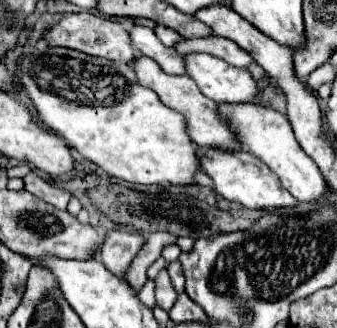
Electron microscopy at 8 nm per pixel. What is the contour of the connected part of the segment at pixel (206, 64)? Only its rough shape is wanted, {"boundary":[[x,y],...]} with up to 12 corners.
{"boundary":[[210,54],[186,56],[188,76],[218,104],[252,104],[246,68]]}

